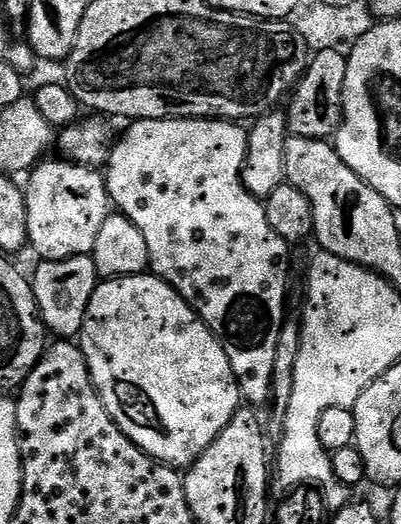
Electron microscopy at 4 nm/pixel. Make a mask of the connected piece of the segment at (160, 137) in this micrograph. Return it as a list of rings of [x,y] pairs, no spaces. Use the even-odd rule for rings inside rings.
[[[143,118],[129,123],[130,126],[122,134],[122,139],[113,143],[109,159],[104,167],[106,192],[110,195],[111,203],[121,213],[144,232],[144,240],[150,253],[150,270],[169,284],[185,302],[202,317],[202,323],[220,340],[224,352],[228,352],[228,360],[232,364],[232,372],[238,381],[238,387],[243,399],[251,407],[265,407],[270,400],[272,388],[273,364],[276,357],[276,344],[280,337],[282,322],[286,319],[288,303],[286,304],[286,277],[290,274],[291,243],[282,237],[268,224],[265,205],[252,196],[242,183],[242,165],[246,163],[247,131],[241,130],[239,123],[234,120],[215,120],[213,118]]]

